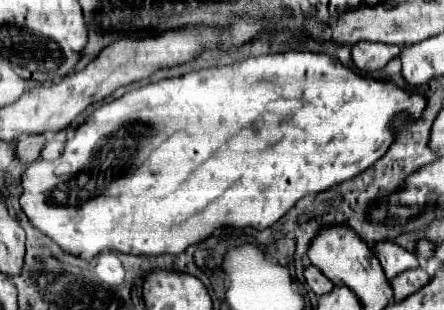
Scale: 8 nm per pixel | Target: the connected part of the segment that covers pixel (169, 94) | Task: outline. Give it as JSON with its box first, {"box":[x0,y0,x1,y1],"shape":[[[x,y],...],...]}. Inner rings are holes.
{"box":[20,50,426,260],"shape":[[[290,50],[282,54],[266,54],[258,58],[248,58],[232,66],[214,66],[214,68],[194,70],[180,78],[160,80],[160,82],[146,84],[142,88],[134,88],[126,92],[122,98],[116,98],[100,106],[98,110],[94,110],[92,116],[76,128],[74,136],[66,142],[66,148],[58,160],[54,162],[40,160],[24,170],[22,174],[24,192],[20,196],[20,206],[30,218],[30,222],[42,234],[50,236],[58,246],[62,246],[62,250],[78,254],[86,260],[106,250],[124,252],[124,254],[154,254],[154,256],[164,254],[164,252],[180,254],[188,246],[210,236],[220,226],[238,226],[238,228],[254,226],[258,230],[264,230],[272,226],[276,220],[280,220],[306,194],[324,192],[340,182],[346,182],[358,176],[360,172],[370,168],[378,158],[382,158],[386,150],[390,148],[394,134],[396,134],[396,128],[392,126],[394,118],[400,112],[408,112],[410,116],[418,118],[424,108],[426,108],[424,94],[402,90],[392,82],[378,82],[374,78],[360,76],[358,72],[352,72],[350,68],[342,66],[338,58],[322,54],[322,52]],[[102,140],[104,140],[104,158],[94,156],[94,152],[100,150]]]}

